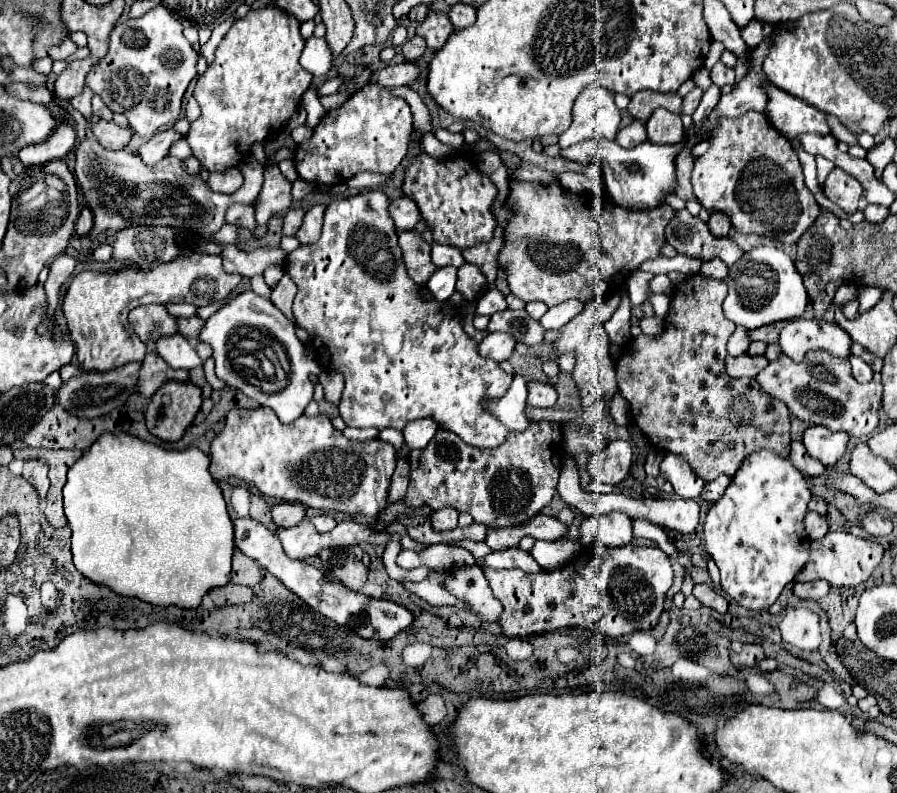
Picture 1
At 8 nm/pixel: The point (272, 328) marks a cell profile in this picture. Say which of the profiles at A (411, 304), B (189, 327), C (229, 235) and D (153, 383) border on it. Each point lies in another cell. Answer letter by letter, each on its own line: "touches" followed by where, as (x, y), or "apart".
A: touches (317, 360)
B: touches (201, 330)
C: apart
D: apart

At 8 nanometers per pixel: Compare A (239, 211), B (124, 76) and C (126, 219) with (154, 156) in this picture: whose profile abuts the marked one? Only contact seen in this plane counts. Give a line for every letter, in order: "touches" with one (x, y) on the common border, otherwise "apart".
A: apart
B: touches (159, 132)
C: touches (148, 163)

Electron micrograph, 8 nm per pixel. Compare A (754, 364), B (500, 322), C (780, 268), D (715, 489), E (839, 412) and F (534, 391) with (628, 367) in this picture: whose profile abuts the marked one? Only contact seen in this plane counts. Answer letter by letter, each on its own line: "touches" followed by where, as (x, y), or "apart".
A: touches (735, 377)
B: apart
C: touches (722, 309)
D: touches (720, 475)
E: touches (773, 397)
F: apart

